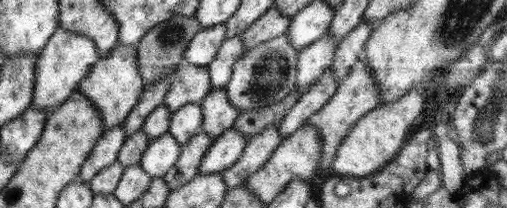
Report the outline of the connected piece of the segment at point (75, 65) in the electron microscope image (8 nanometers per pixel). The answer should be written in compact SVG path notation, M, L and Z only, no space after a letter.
M59 26L36 58L36 84L30 105L46 110L57 107L70 98L81 80L100 59L98 47L92 38Z

